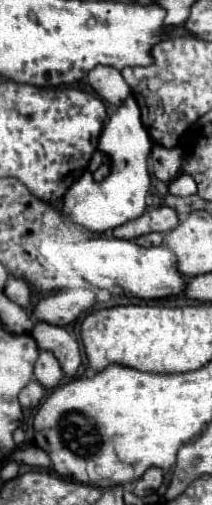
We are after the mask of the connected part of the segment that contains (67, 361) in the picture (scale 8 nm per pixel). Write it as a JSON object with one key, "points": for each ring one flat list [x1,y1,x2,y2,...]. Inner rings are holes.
{"points":[[38,321,32,329,32,337,36,339,40,349,52,351,60,359,60,365,66,375,74,375,78,371,82,361,80,347,78,341,64,327]]}

